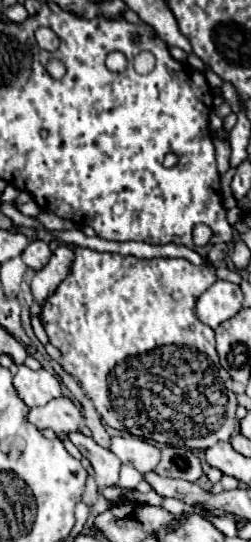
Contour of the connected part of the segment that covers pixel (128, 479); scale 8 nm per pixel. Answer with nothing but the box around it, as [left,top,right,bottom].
[119,465,141,489]

